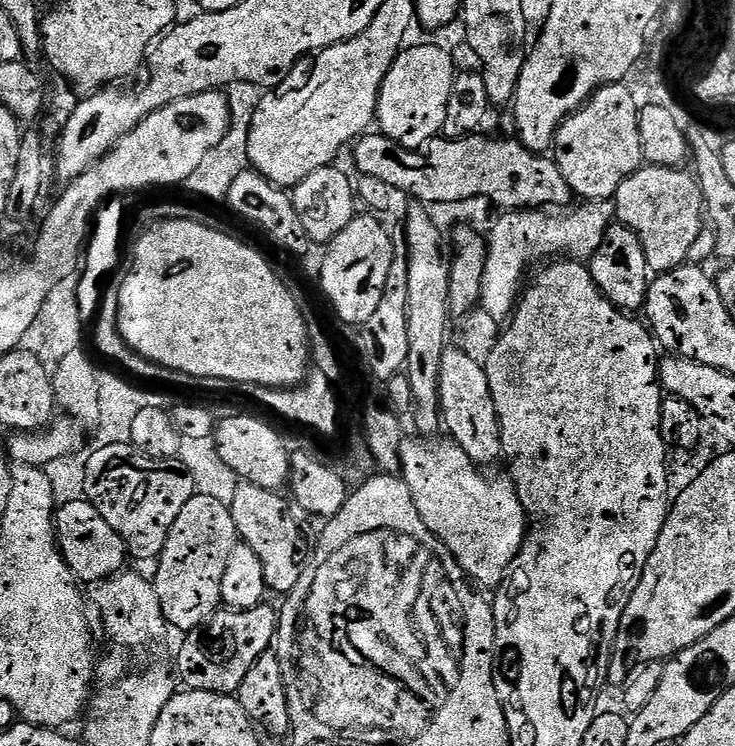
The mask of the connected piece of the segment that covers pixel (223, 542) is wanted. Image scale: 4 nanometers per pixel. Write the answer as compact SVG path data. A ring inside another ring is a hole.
M197 494L182 506L182 514L178 514L164 552L158 557L160 569L154 575L164 619L173 629L181 628L181 633L187 634L207 624L221 611L222 580L226 578L231 555L239 540L240 531L225 501Z

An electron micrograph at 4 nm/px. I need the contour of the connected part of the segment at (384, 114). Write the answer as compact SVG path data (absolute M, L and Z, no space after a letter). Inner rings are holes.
M436 44L405 47L380 87L376 107L379 131L402 148L417 148L428 140L437 139L444 130L457 75L458 67L446 49Z

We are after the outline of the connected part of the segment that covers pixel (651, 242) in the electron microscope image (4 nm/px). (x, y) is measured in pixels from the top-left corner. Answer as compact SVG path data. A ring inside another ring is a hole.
M642 166L630 178L618 186L614 197L614 216L621 224L631 228L644 244L644 253L648 259L649 269L653 273L672 272L685 263L690 254L690 248L698 241L699 234L706 227L706 209L704 196L700 193L700 181L691 171L684 172L683 167L659 168L657 166Z

